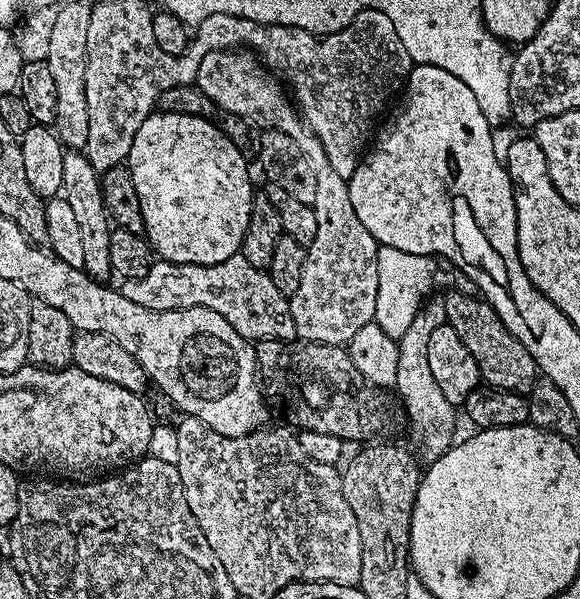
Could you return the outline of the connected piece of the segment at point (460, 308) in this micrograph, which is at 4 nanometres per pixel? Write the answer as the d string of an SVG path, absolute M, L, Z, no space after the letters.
M450 290L448 294L444 296L445 322L451 325L451 329L455 329L455 333L459 333L463 345L467 345L471 357L475 357L475 365L482 380L495 389L528 396L539 378L531 353L527 353L527 349L523 349L523 345L519 345L519 341L511 337L511 333L507 333L503 321L499 321L490 303L477 295L464 295L455 290Z

